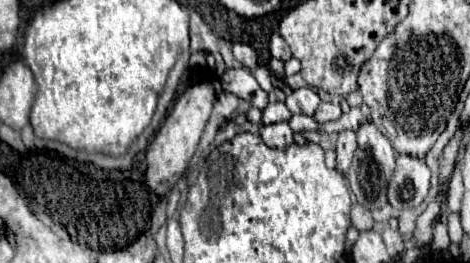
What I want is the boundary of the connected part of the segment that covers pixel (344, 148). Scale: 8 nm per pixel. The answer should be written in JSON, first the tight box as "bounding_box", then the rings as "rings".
{"bounding_box":[337,130,357,172],"rings":[[[343,130],[339,132],[339,140],[337,140],[337,170],[339,172],[347,172],[351,166],[351,158],[357,150],[357,138],[353,130]]]}

